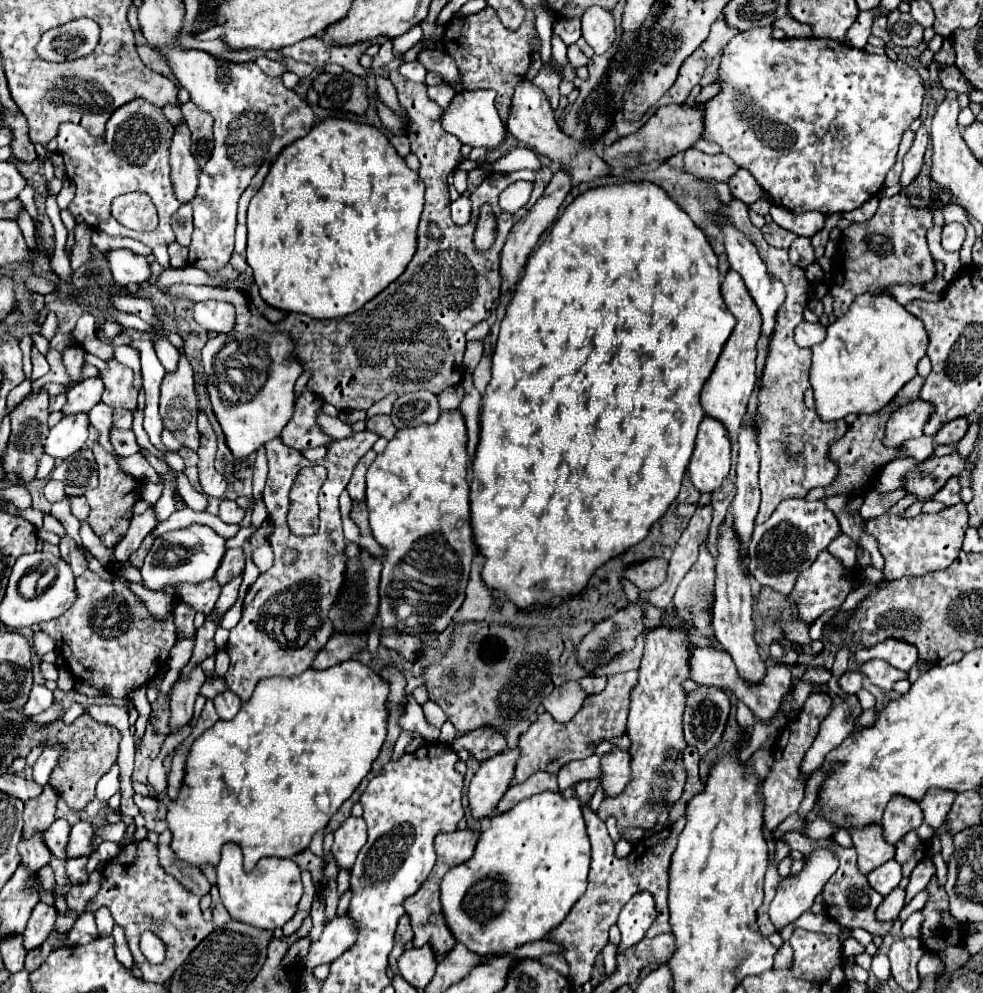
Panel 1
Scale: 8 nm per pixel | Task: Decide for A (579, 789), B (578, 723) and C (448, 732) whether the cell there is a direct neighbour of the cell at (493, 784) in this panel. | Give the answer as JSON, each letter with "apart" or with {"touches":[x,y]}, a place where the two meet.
{"A":"apart","B":{"touches":[516,762]},"C":"apart"}

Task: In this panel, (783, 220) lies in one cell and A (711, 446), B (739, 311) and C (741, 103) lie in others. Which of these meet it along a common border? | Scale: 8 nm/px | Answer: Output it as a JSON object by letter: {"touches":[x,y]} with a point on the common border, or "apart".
{"A":"apart","B":"apart","C":{"touches":[798,213]}}

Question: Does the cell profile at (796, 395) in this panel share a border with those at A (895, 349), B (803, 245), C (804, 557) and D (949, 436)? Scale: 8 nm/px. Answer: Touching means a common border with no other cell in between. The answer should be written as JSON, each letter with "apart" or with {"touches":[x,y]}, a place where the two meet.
{"A":{"touches":[824,420]},"B":{"touches":[791,262]},"C":{"touches":[777,505]},"D":"apart"}

